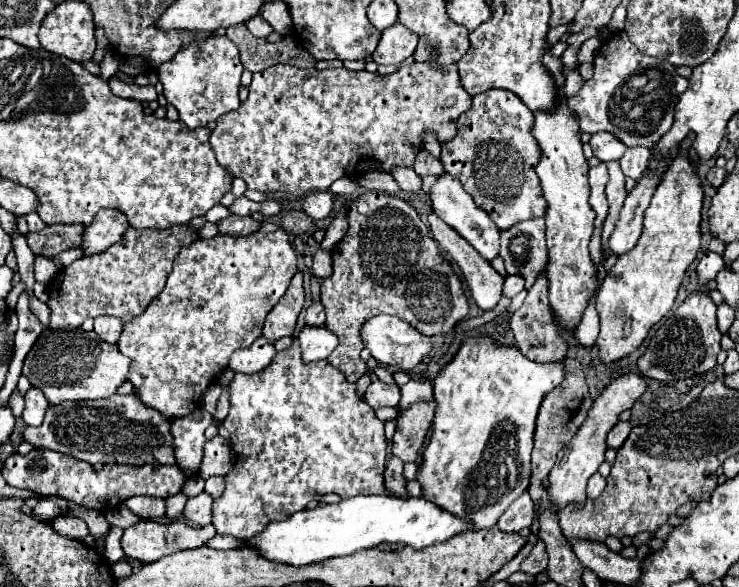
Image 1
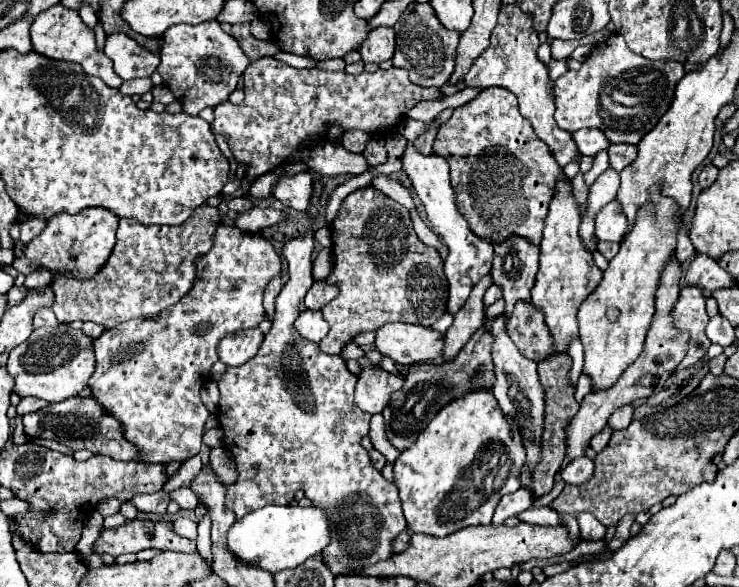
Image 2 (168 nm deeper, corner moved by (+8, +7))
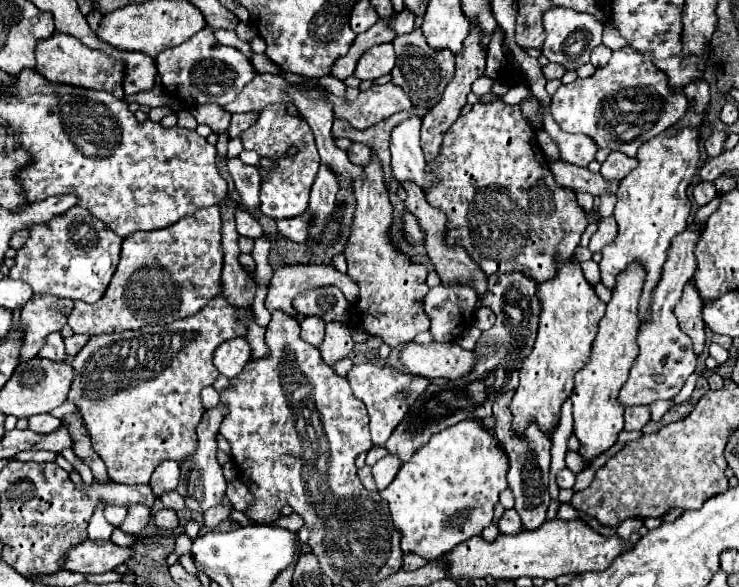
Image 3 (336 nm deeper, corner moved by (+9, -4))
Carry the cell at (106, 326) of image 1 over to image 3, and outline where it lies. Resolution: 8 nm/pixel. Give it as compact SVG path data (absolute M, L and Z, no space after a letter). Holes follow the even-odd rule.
M73 334L69 338L65 338L65 348L67 348L67 354L69 356L77 356L77 352L87 344L89 336L83 336L83 334Z

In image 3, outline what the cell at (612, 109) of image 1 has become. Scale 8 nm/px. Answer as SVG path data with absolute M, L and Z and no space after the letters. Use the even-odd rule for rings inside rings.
M625 46L615 50L609 64L597 68L593 76L561 84L551 98L549 110L563 132L587 134L599 148L635 156L643 142L673 126L685 114L687 106L683 88L673 88L663 70L645 62L639 52ZM645 102L649 102L649 118L643 108Z

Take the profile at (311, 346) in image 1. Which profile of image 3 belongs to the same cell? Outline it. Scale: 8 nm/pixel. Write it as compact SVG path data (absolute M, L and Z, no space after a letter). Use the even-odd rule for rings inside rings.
M307 316L301 320L301 338L313 346L321 346L325 338L325 322L319 316Z

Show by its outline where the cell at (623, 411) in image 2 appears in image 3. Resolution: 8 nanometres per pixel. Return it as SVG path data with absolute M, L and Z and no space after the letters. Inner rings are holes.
M633 406L625 408L625 430L641 430L649 420L649 408Z

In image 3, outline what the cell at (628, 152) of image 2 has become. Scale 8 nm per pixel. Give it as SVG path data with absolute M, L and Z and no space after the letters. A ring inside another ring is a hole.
M611 152L601 164L601 176L605 180L623 180L637 166L637 158L629 158L623 152Z

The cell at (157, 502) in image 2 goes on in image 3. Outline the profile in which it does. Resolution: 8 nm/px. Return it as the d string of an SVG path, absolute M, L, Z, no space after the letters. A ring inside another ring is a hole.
M167 508L153 512L153 522L155 522L155 526L159 526L163 530L175 530L179 526L177 514L171 512L171 510L167 510Z

